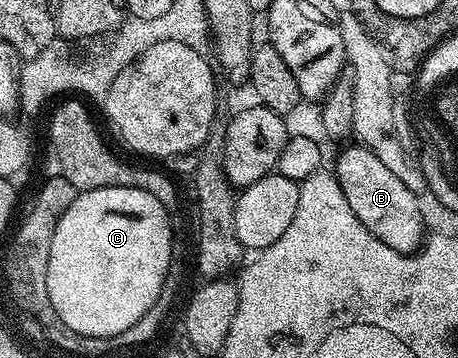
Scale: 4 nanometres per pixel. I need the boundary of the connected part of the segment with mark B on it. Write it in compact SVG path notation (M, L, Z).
M358 142L348 143L347 146L344 152L342 150L336 155L333 171L341 186L341 194L345 194L345 202L349 202L349 210L353 210L365 230L385 242L385 246L393 246L393 250L408 254L418 252L425 240L418 195L409 190L373 150Z

